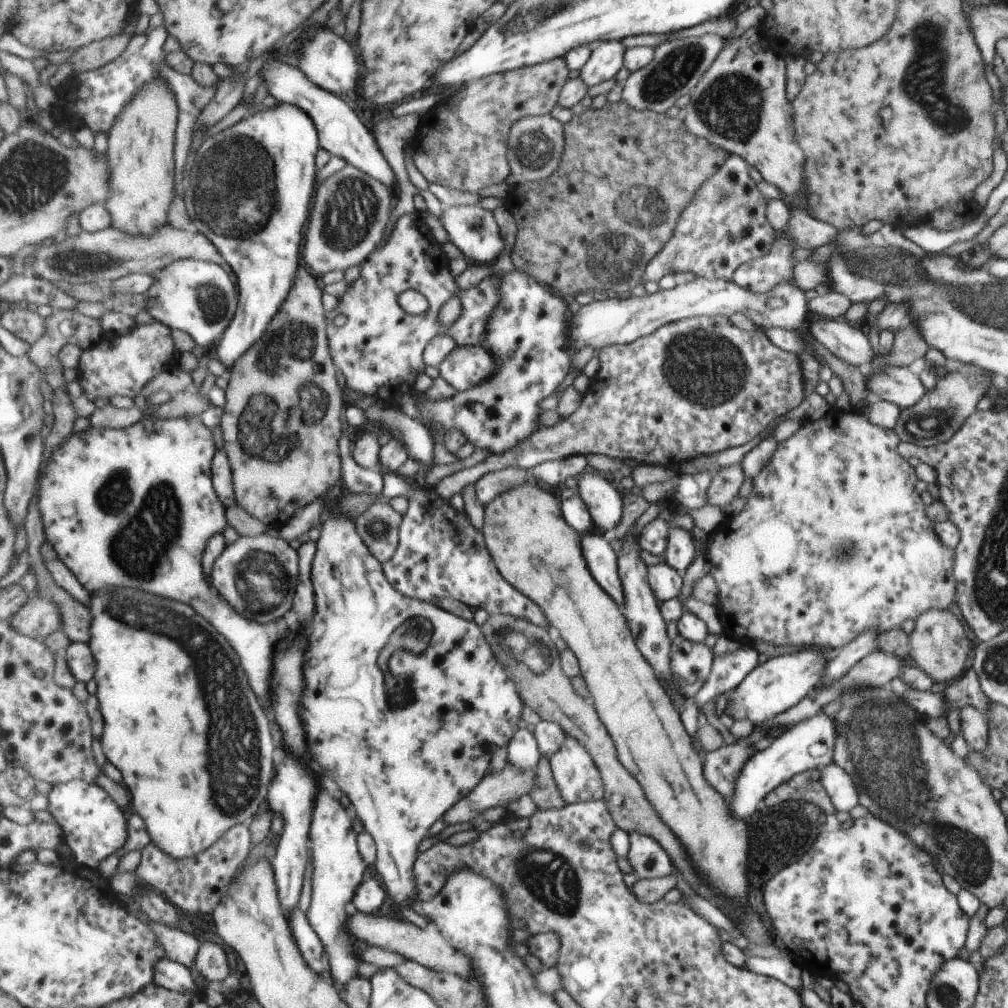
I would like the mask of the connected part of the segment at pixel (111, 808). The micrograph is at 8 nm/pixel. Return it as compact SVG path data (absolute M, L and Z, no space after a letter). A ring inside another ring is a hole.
M75 779L53 786L48 798L48 812L64 830L65 844L70 847L73 860L81 866L97 871L99 864L121 850L128 842L128 821L124 809L113 797L96 783Z

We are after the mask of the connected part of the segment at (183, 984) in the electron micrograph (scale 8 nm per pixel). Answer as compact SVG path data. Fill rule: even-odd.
M163 957L160 961L156 962L154 984L184 993L200 991L193 971L177 961L172 961L169 957Z

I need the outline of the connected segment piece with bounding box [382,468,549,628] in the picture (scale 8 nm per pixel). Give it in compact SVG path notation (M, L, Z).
M383 468L382 474L384 476L383 498L404 496L409 504L400 526L400 546L396 555L391 560L383 563L384 573L389 582L399 592L402 592L405 596L422 601L431 601L435 604L442 598L455 599L466 605L473 606L473 608L483 609L490 616L496 614L511 615L514 618L529 621L532 625L549 628L544 611L532 600L529 600L529 597L525 596L524 592L517 590L508 580L505 580L491 556L484 531L477 530L464 512L457 512L449 503L441 499L433 488L425 486L421 489L416 489L407 483L404 477L387 468Z

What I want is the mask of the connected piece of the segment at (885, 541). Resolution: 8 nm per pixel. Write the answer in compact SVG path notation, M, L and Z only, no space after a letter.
M831 408L825 415L818 420L802 422L796 432L793 433L788 439L783 442L777 442L775 450L773 451L772 458L768 460L768 463L758 472L758 474L752 478L752 489L746 496L747 501L744 504L744 508L739 512L737 516L725 519L715 531L708 536L708 541L705 548L705 558L710 563L709 574L714 578L716 584L716 603L719 604L719 610L725 613L725 616L729 618L731 630L725 630L727 635L731 638L739 638L740 643L752 644L755 640L763 640L763 642L771 642L775 646L813 646L813 647L825 647L825 648L841 648L845 644L851 642L853 638L856 638L861 631L865 629L875 629L879 633L891 630L892 628L900 628L905 619L919 618L925 611L931 609L946 609L951 602L955 601L956 587L955 577L952 575L952 566L955 562L955 553L953 549L944 545L938 536L935 536L934 528L931 528L931 522L927 517L927 514L923 514L923 504L919 500L919 495L913 492L913 484L915 484L915 476L913 476L913 467L907 463L905 458L896 451L896 444L899 442L899 437L893 429L884 429L880 426L874 425L870 422L862 412L852 411L849 413L841 413L835 408Z

